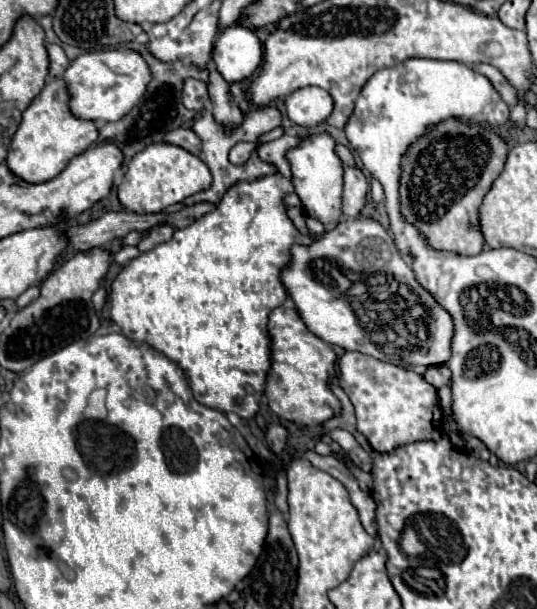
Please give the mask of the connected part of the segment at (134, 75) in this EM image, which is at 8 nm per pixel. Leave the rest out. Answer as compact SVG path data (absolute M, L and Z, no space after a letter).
M104 49L76 57L62 75L68 89L68 109L86 121L118 121L144 95L150 81L150 69L140 53L132 49Z

